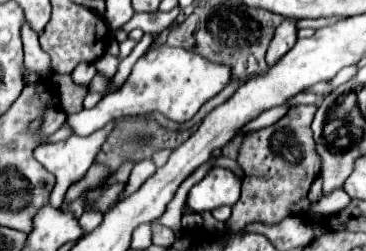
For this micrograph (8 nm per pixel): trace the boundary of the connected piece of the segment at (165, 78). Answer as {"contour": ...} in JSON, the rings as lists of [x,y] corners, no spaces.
{"contour":[[[159,46],[153,52],[149,50],[135,66],[127,82],[113,94],[107,94],[93,106],[91,110],[81,110],[77,114],[67,114],[65,124],[73,130],[77,136],[89,136],[97,130],[101,130],[105,124],[109,124],[115,118],[121,116],[135,116],[145,112],[161,112],[169,120],[183,124],[191,120],[199,108],[211,100],[215,94],[219,94],[231,78],[231,68],[207,62],[205,58],[185,52],[181,48],[171,46]]]}

